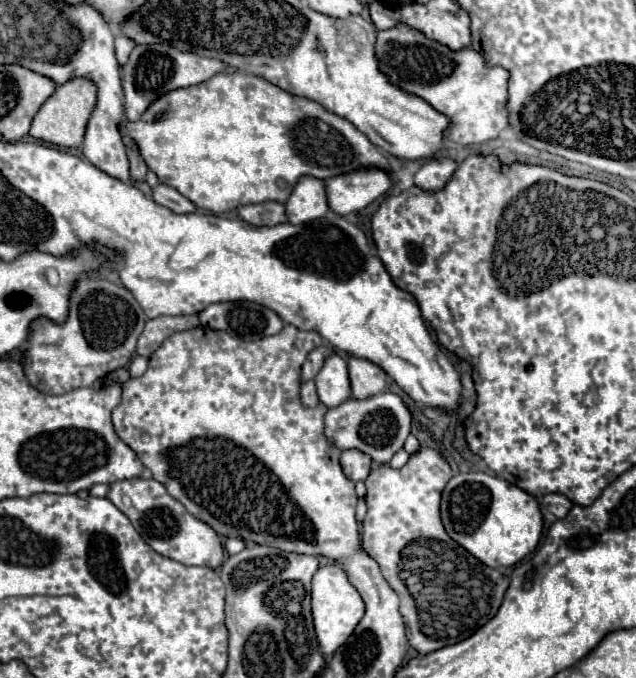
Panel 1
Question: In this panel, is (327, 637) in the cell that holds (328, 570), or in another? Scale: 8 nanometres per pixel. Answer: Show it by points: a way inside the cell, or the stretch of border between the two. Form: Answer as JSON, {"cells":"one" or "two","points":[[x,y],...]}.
{"cells":"one","points":[[326,588],[329,635]]}

